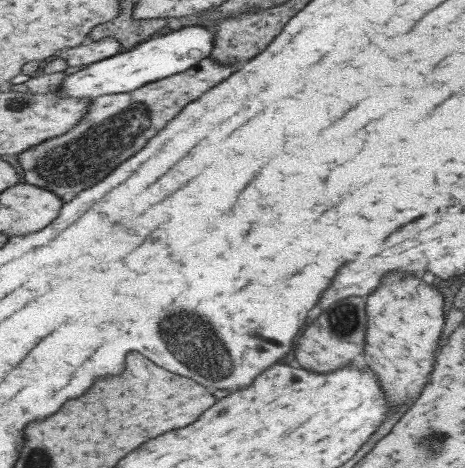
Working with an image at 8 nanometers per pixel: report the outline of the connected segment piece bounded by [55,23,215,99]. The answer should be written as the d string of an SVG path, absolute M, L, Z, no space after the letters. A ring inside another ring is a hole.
M188 23L180 29L158 33L135 45L132 49L122 50L120 53L88 64L83 69L65 76L55 91L65 97L89 97L91 99L99 95L129 92L144 84L183 72L191 68L193 64L209 57L209 52L213 48L213 38L215 38L214 31L198 23Z

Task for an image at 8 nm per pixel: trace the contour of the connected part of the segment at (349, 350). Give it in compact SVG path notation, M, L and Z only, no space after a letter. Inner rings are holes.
M345 298L337 304L329 306L321 312L315 324L309 324L297 344L295 344L295 360L301 368L309 372L333 372L341 366L349 364L357 354L363 352L363 336L365 336L365 304L361 298Z

